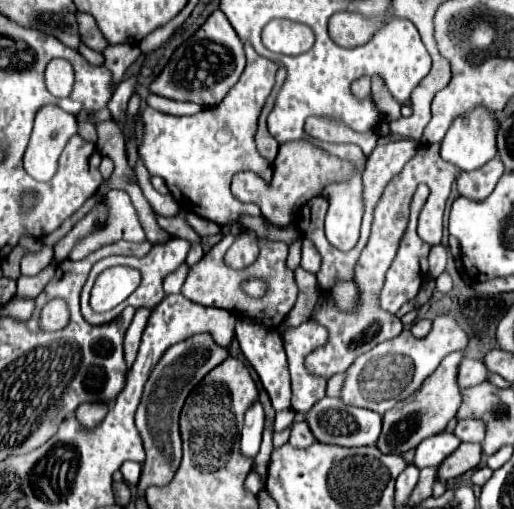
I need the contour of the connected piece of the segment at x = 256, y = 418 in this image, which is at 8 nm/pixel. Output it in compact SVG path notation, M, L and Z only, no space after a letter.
M261 402L253 404L251 410L245 414L245 426L241 430L241 454L245 458L255 458L261 446L261 432L263 432L263 406Z

